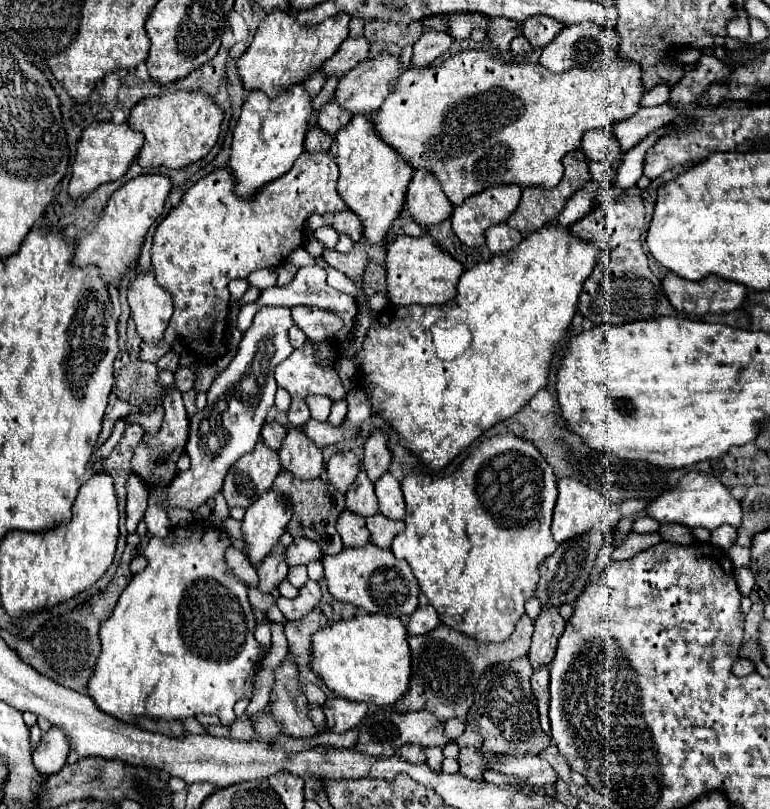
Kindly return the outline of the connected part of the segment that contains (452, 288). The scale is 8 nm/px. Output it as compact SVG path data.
M425 234L421 238L397 236L387 246L385 270L387 270L387 292L395 306L411 306L411 304L441 306L455 298L457 282L465 268L449 252L439 248L439 244L435 244L435 240L429 234Z

